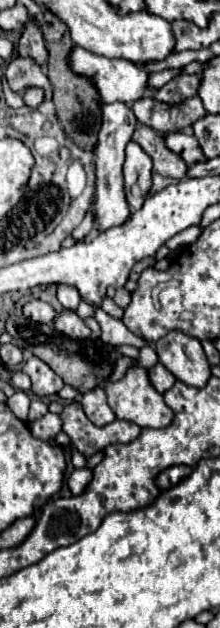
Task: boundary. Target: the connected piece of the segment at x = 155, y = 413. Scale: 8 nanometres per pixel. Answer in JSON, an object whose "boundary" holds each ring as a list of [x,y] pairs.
{"boundary":[[[130,367],[126,371],[124,379],[120,379],[118,383],[106,383],[104,391],[108,395],[108,405],[114,411],[116,419],[132,421],[140,427],[152,427],[152,429],[168,427],[174,419],[174,413],[164,403],[162,395],[158,391],[154,391],[154,387],[150,387],[150,375],[146,375],[146,371],[148,369],[144,369],[144,367]]]}

